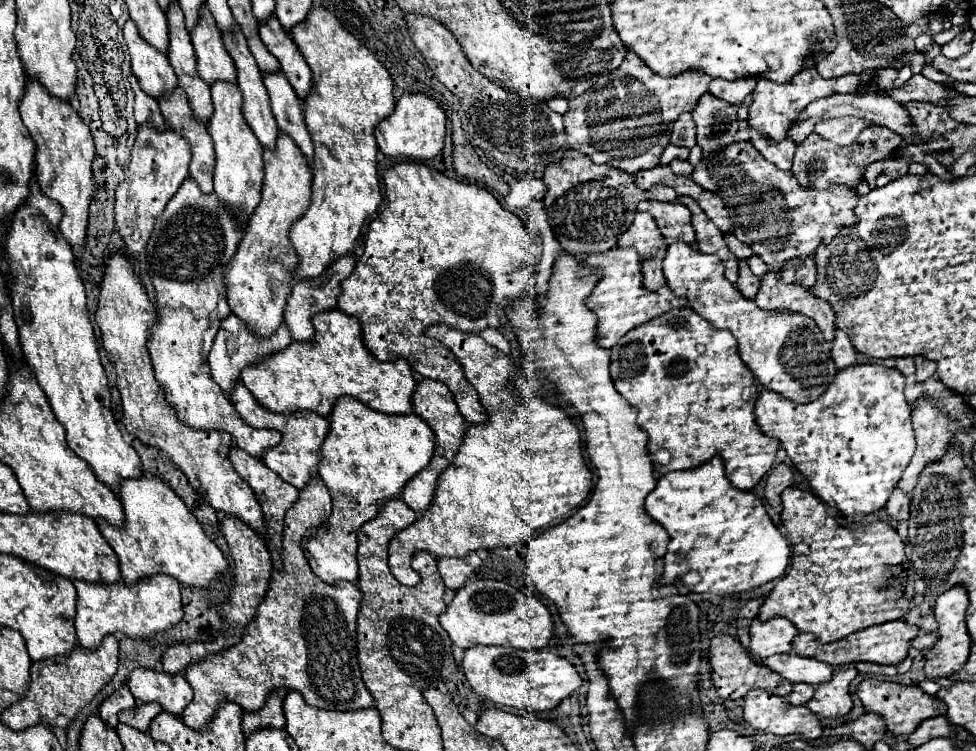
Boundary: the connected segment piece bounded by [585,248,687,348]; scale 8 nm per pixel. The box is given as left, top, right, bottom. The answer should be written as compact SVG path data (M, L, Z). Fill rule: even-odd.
M613 248L609 252L601 252L597 256L589 256L585 266L599 266L603 270L601 282L595 286L589 298L589 308L597 314L597 344L601 348L613 348L625 332L641 326L673 308L685 308L687 300L673 296L669 286L659 288L659 292L649 292L641 288L641 270L639 270L639 256L633 248Z

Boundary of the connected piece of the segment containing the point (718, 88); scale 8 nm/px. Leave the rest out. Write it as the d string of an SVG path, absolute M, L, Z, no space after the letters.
M711 80L709 92L729 104L741 104L745 100L747 94L751 94L755 90L757 80Z

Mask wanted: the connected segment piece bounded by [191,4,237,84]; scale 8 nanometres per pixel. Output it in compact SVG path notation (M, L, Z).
M205 4L199 10L199 22L191 32L191 42L197 54L197 72L207 84L217 80L235 82L237 72L233 58L225 52L221 32L217 30L217 24Z

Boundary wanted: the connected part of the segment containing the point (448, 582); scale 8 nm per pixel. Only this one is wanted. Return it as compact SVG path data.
M469 552L469 556L465 554L461 558L437 558L439 574L445 586L451 590L457 590L465 582L469 582L469 578L477 572L479 566L481 566L481 558L475 552Z

